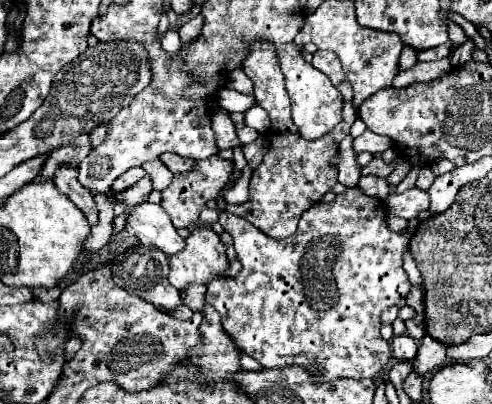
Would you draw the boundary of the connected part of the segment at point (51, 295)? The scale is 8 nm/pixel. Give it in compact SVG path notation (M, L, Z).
M57 286L49 289L48 291L46 288L40 287L37 288L37 294L35 294L35 299L40 300L43 303L49 303L58 300L60 294L61 290Z

